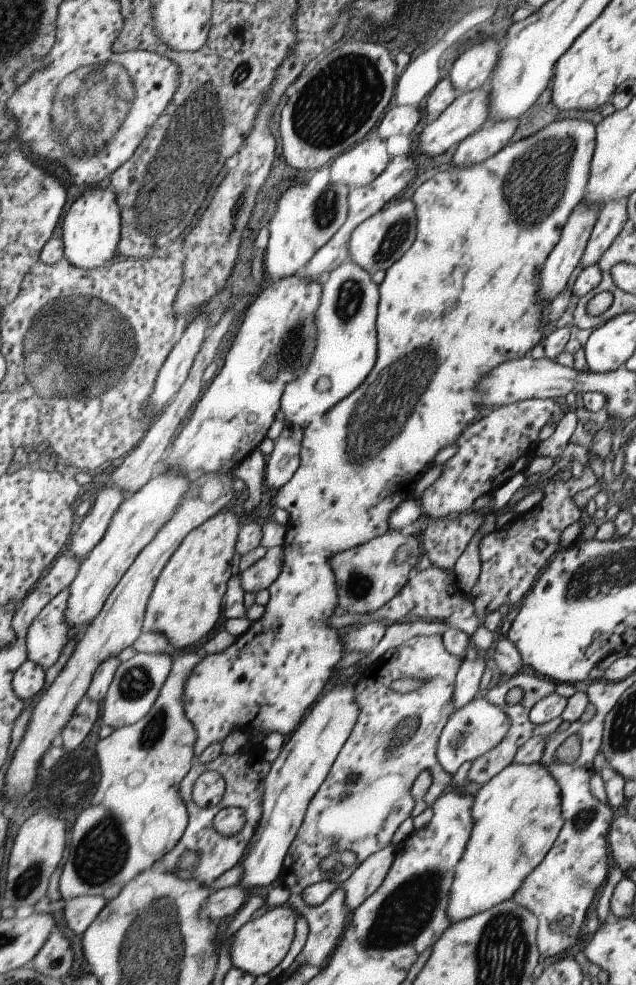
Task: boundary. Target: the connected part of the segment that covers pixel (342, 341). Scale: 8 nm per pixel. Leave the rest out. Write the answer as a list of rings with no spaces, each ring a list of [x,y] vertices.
[[[346,259],[335,267],[322,281],[321,300],[316,311],[316,346],[312,359],[301,368],[296,379],[287,386],[282,396],[282,412],[287,414],[286,423],[304,427],[313,419],[330,410],[338,400],[345,398],[357,388],[371,372],[375,362],[375,312],[378,305],[378,286],[371,281],[371,275],[355,261]]]

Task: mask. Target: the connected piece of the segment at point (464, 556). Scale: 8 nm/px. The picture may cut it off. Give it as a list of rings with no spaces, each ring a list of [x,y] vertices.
[[[487,514],[484,516],[482,525],[470,538],[467,546],[456,560],[454,567],[455,585],[465,595],[469,595],[470,590],[473,588],[478,574],[480,573],[480,560],[478,557],[478,542],[481,536],[486,532],[492,531],[494,528],[493,514]]]

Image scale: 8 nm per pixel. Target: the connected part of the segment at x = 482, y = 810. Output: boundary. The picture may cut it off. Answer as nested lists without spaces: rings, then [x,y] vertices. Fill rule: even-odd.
[[[511,761],[473,797],[472,831],[454,868],[446,915],[450,924],[511,899],[521,881],[543,860],[563,824],[558,782],[541,763]]]

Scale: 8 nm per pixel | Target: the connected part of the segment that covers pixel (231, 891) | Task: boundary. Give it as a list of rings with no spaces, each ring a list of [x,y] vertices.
[[[237,884],[219,889],[211,895],[203,911],[210,916],[210,919],[221,920],[225,916],[233,916],[235,912],[239,912],[245,902],[247,902],[247,892]]]

